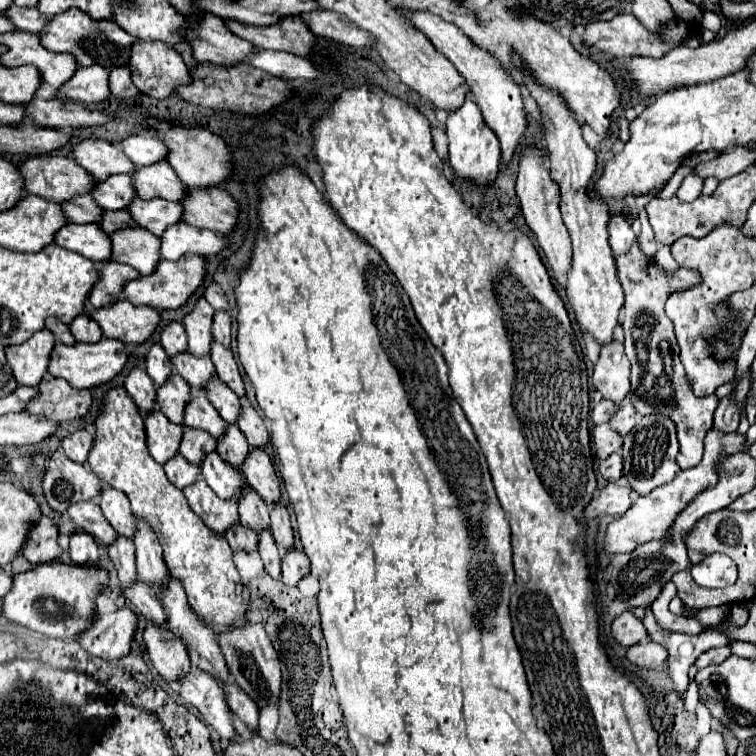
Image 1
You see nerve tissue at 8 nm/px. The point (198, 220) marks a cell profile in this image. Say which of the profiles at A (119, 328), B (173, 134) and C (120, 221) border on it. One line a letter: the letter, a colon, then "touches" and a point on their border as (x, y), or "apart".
A: apart
B: touches (203, 187)
C: apart

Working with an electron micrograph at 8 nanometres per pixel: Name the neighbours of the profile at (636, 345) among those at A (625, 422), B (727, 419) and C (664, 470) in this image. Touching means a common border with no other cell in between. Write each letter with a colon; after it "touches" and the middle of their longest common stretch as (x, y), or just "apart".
A: touches (634, 408)
B: touches (714, 412)
C: touches (674, 429)

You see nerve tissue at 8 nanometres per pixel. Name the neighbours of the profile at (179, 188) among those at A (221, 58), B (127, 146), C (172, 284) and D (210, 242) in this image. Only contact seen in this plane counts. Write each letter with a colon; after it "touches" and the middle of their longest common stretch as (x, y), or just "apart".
A: apart
B: touches (152, 164)
C: apart
D: apart

